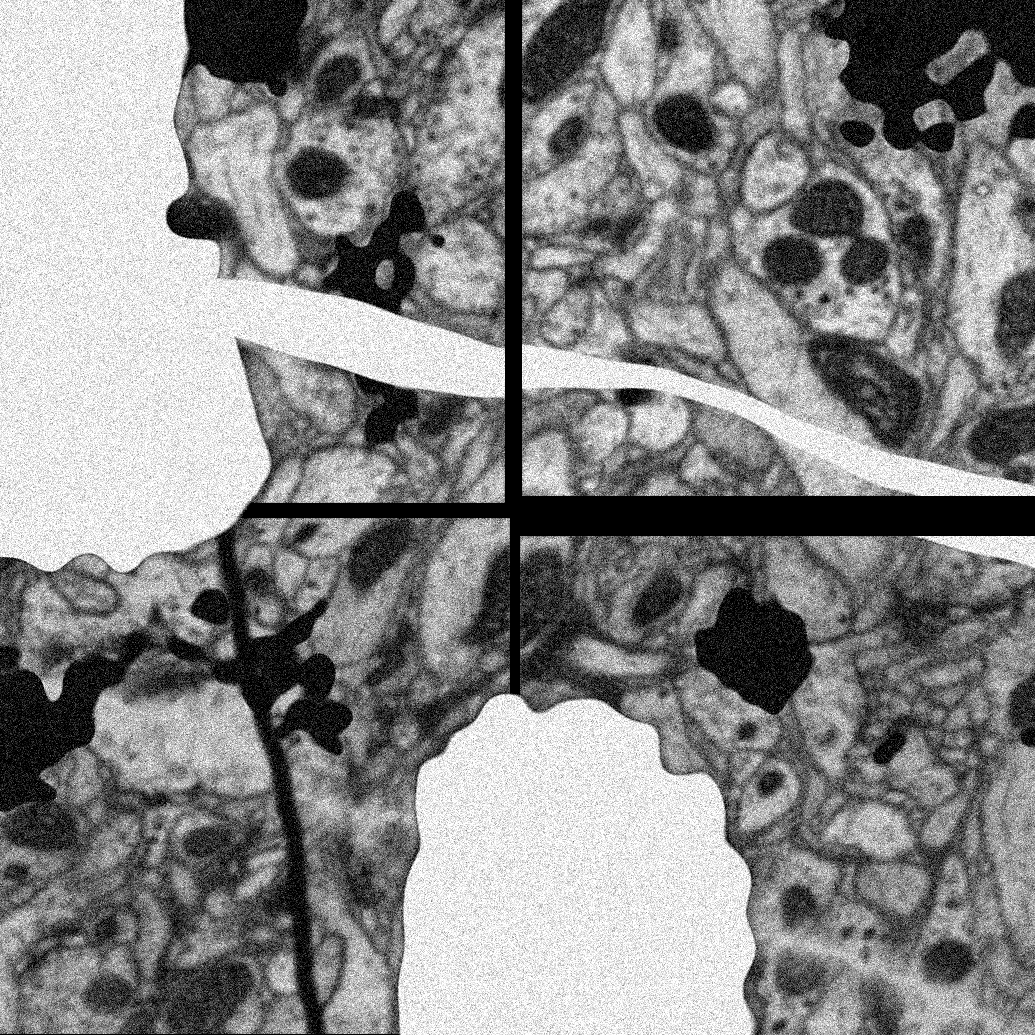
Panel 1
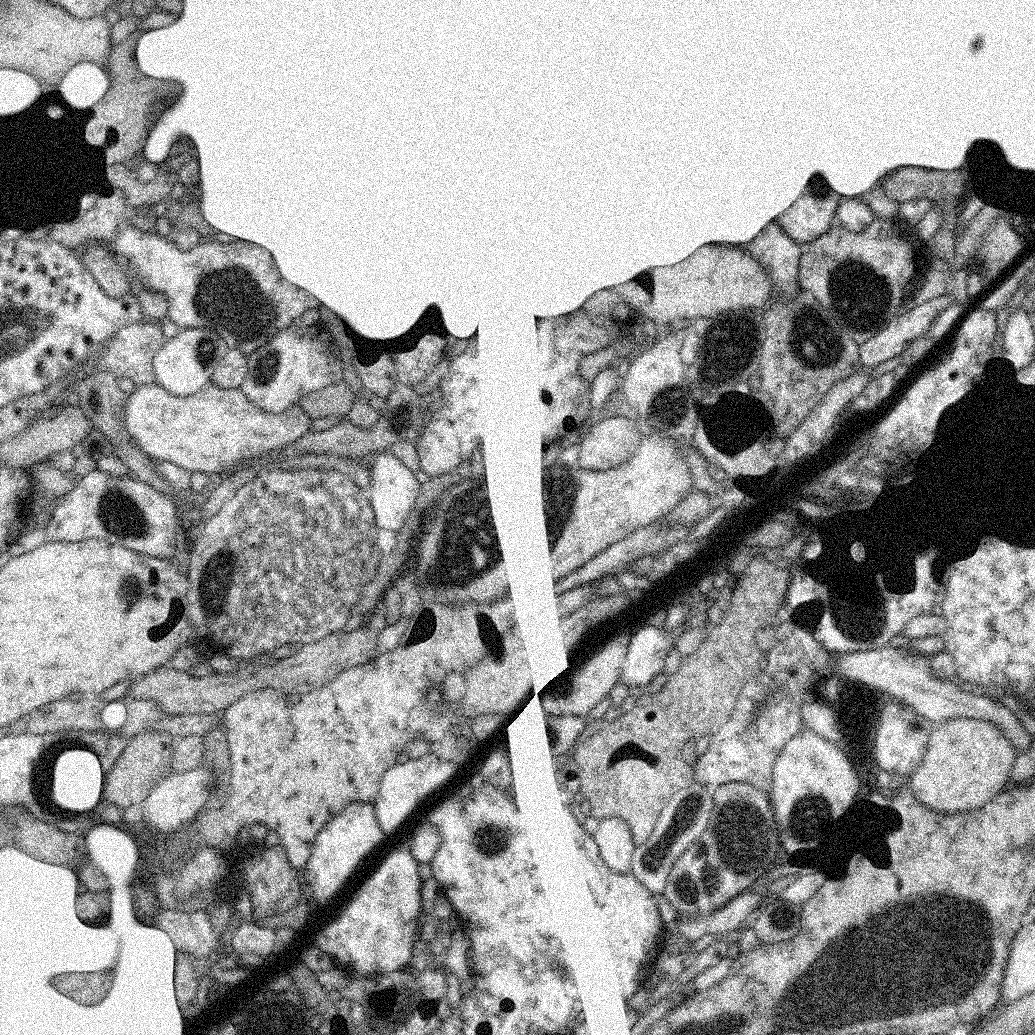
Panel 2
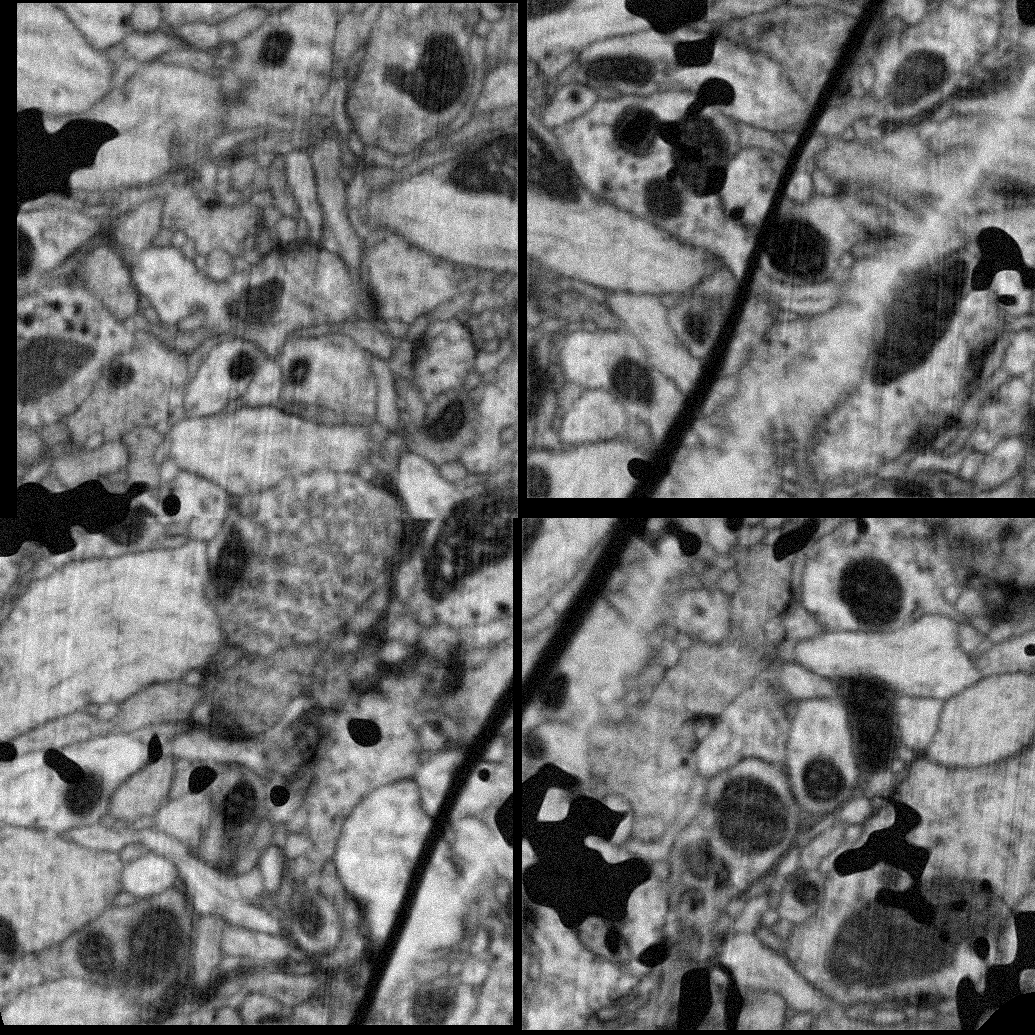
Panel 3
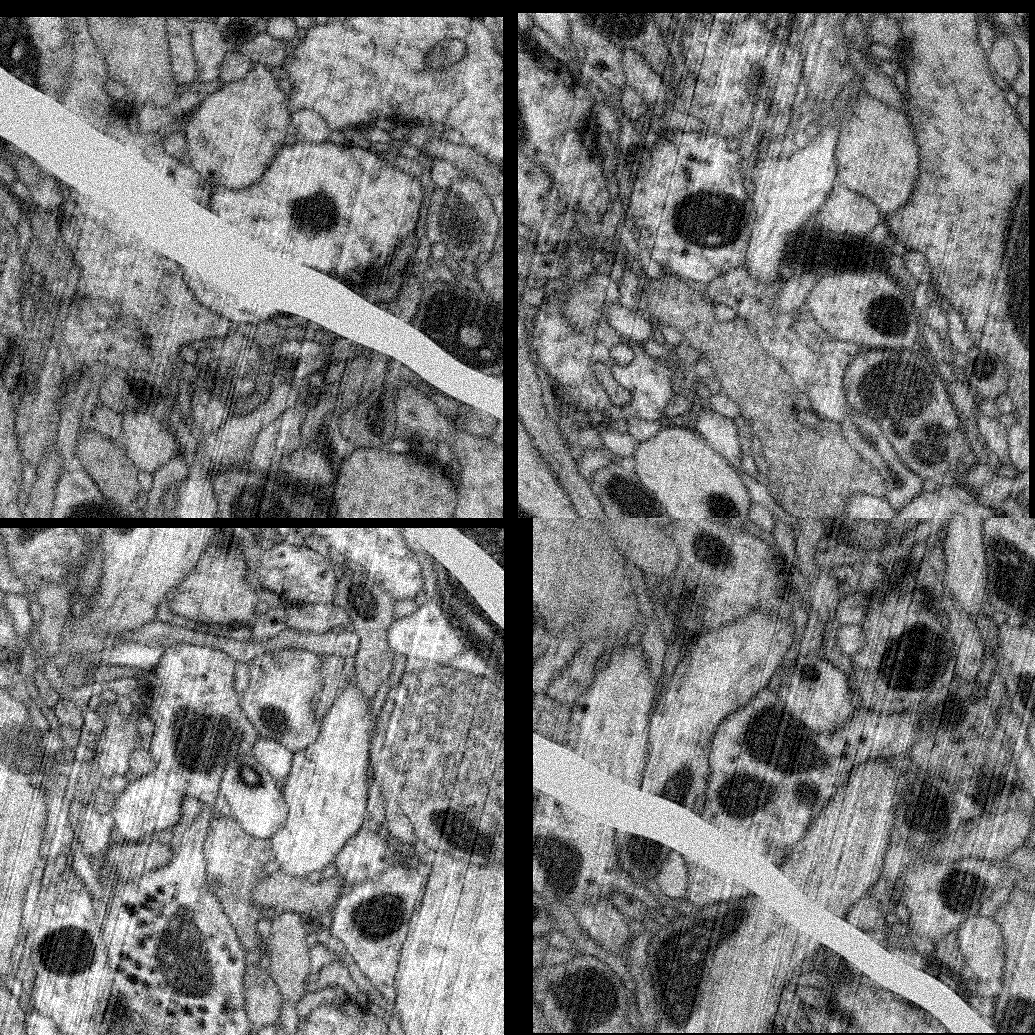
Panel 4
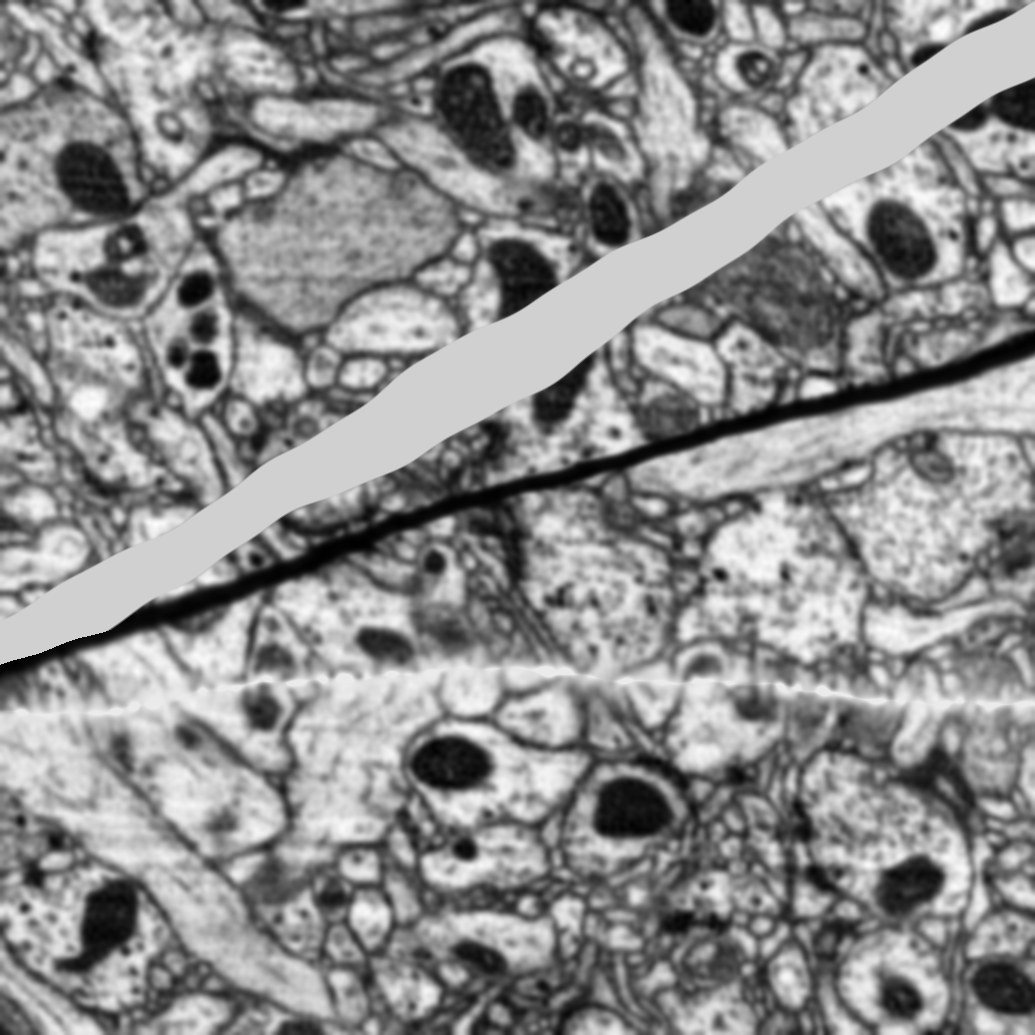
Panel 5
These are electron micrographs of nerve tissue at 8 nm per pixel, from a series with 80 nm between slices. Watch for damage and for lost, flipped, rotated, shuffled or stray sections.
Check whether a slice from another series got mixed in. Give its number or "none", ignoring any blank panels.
5

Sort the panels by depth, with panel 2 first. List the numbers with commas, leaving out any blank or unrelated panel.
2, 4, 3, 1

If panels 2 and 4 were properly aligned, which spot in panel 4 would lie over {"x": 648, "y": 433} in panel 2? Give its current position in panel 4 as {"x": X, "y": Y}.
{"x": 980, "y": 913}

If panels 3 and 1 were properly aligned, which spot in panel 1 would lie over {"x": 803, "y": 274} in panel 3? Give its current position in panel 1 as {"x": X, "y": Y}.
{"x": 655, "y": 119}

